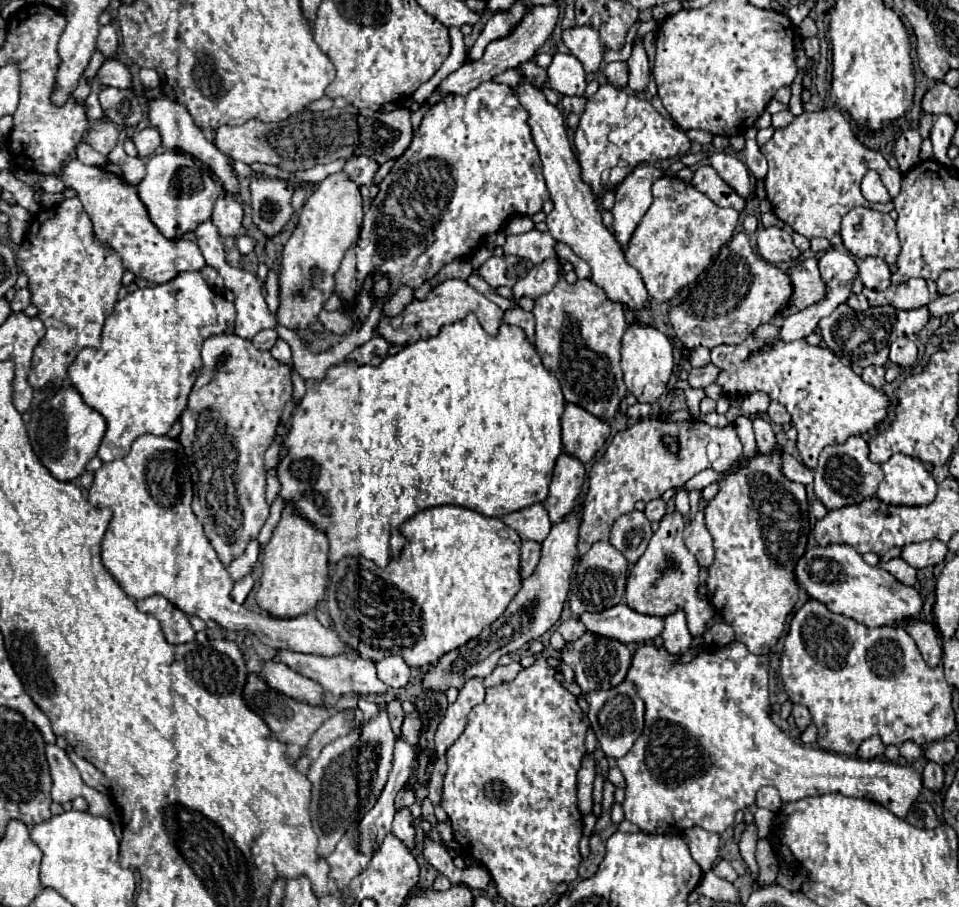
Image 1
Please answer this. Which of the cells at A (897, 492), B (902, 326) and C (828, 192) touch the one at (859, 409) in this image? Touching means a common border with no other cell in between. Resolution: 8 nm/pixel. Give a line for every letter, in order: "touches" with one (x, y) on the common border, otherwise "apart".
A: apart
B: touches (831, 350)
C: apart

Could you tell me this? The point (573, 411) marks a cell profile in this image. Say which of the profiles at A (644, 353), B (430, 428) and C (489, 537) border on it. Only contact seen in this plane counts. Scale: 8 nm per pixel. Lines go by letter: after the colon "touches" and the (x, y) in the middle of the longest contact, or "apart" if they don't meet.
A: apart
B: touches (560, 425)
C: apart

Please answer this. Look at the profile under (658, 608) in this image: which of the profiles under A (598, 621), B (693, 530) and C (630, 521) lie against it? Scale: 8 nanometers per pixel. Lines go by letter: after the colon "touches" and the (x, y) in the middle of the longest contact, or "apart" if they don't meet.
A: touches (639, 611)
B: touches (687, 547)
C: touches (645, 549)

